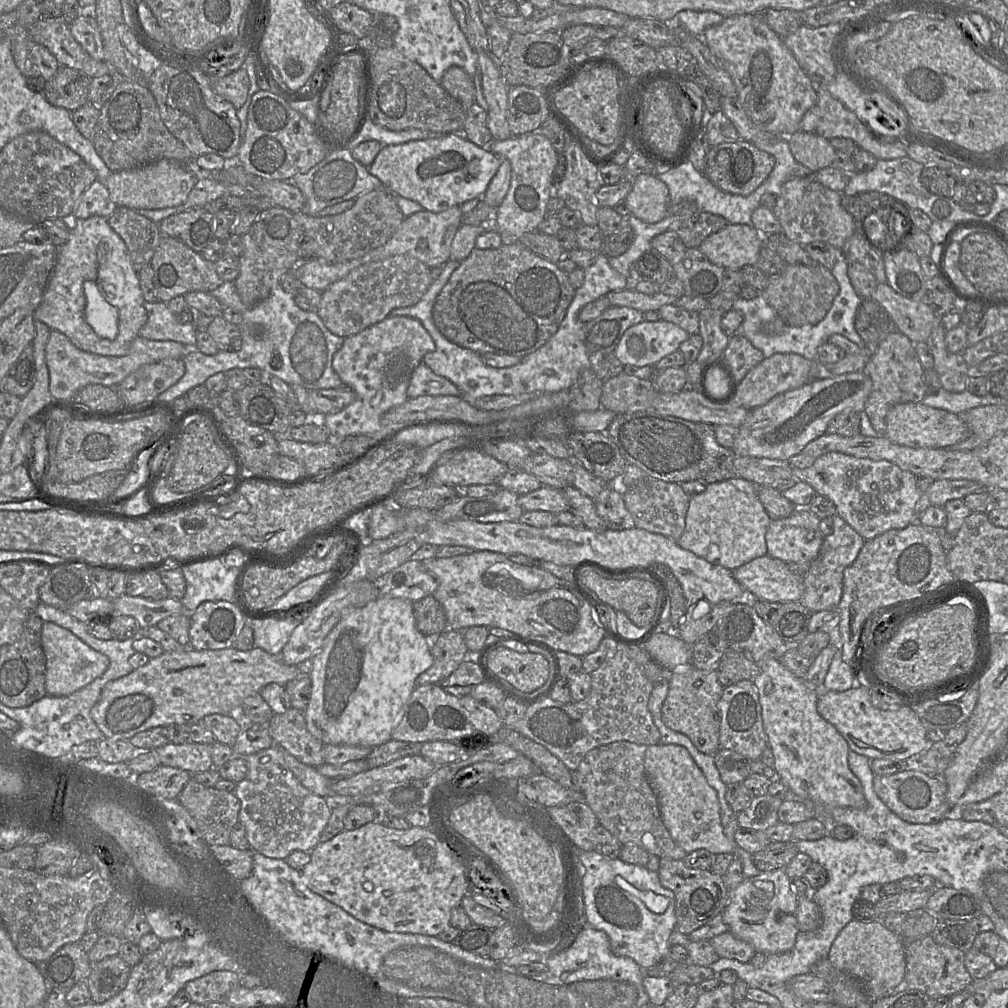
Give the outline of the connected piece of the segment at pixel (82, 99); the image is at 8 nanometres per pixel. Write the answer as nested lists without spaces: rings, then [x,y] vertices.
[[[60,66],[55,75],[46,81],[42,94],[51,105],[73,112],[89,101],[91,79],[79,70],[67,66]]]

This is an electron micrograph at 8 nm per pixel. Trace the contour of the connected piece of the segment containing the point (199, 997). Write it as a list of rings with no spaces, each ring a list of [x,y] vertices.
[[[213,971],[186,983],[184,990],[193,1003],[207,1005],[224,1001],[225,996],[240,985],[240,975],[233,971]]]

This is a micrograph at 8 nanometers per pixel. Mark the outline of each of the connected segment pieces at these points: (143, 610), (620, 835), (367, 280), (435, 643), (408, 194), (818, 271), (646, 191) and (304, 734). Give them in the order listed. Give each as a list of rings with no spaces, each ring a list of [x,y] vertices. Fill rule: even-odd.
[[[126,593],[116,599],[110,599],[113,602],[113,614],[129,615],[136,619],[140,629],[147,629],[156,626],[158,622],[166,617],[180,614],[189,614],[180,600],[168,597],[161,600],[147,599],[143,597],[129,596]]]
[[[616,741],[590,750],[573,773],[573,784],[583,794],[598,823],[621,845],[634,843],[660,859],[683,860],[687,855],[670,836],[659,809],[657,796],[648,782],[644,755],[647,746]]]
[[[404,254],[363,264],[321,293],[317,313],[334,335],[357,335],[389,317],[392,310],[415,305],[432,284],[430,269],[417,258]]]
[[[450,628],[444,630],[431,639],[431,653],[434,657],[433,665],[417,677],[415,687],[438,684],[445,680],[469,656],[463,631]]]
[[[449,133],[438,138],[412,140],[402,144],[382,146],[369,173],[377,177],[393,194],[419,203],[424,210],[442,212],[473,198],[482,197],[501,165],[501,158],[490,151],[469,141],[462,133]]]
[[[820,264],[814,266],[787,265],[779,275],[768,277],[768,285],[760,294],[785,324],[791,326],[819,323],[826,316],[839,292],[839,285],[831,271]]]
[[[640,174],[634,177],[631,191],[624,201],[630,213],[646,223],[657,223],[670,214],[669,189],[657,176]]]
[[[291,707],[283,714],[274,714],[266,726],[274,745],[286,750],[303,764],[316,768],[325,763],[325,744],[308,730],[304,712]]]

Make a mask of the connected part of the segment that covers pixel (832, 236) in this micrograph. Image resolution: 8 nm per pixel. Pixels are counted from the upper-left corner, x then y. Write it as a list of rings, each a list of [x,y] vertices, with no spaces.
[[[790,178],[781,187],[772,209],[786,237],[801,245],[823,241],[841,250],[846,240],[856,231],[853,216],[841,205],[840,192],[833,191],[818,181],[803,178]]]

